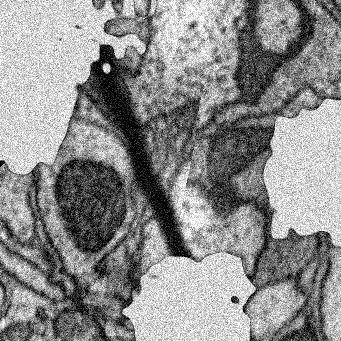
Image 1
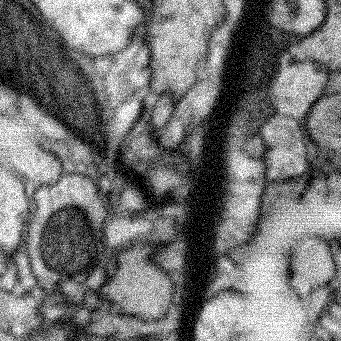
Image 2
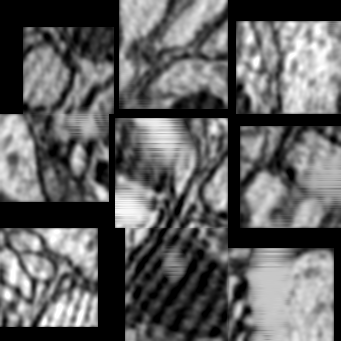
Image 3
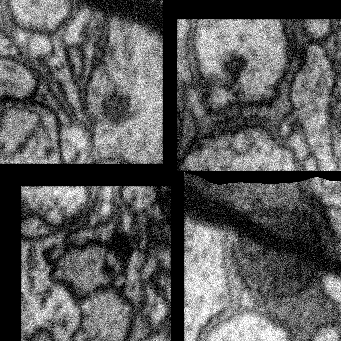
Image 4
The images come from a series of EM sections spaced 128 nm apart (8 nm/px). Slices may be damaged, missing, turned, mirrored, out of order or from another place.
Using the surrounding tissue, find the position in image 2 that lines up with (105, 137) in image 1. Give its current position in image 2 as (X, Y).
(91, 180)

